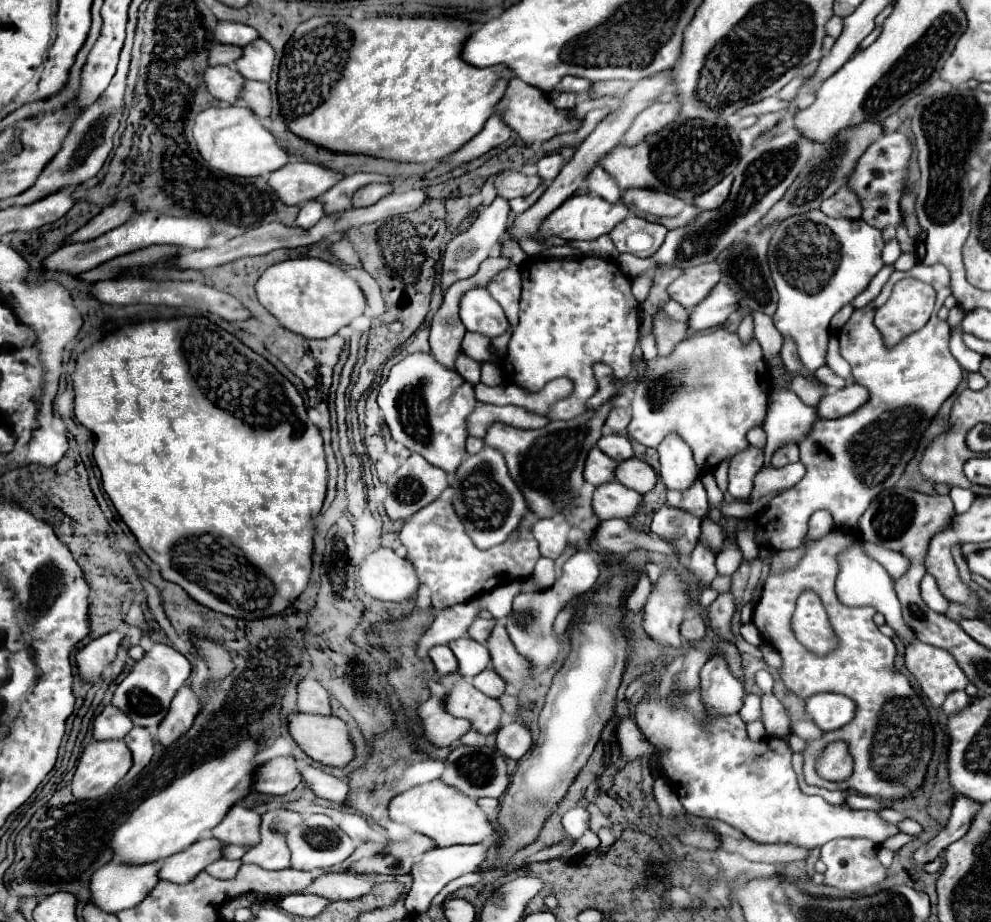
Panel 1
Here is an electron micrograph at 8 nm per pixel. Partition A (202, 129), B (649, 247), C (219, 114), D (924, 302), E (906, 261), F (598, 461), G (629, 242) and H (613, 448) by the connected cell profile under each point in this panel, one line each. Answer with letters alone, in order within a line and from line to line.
A C
B G
D
E
F
H

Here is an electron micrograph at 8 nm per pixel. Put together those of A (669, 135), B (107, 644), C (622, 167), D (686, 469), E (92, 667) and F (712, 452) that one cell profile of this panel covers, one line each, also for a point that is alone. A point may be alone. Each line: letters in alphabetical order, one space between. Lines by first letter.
A C
B E
D
F

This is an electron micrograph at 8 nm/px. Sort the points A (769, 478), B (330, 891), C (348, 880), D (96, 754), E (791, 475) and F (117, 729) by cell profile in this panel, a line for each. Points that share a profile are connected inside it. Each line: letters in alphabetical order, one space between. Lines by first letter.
A E
B C
D
F

